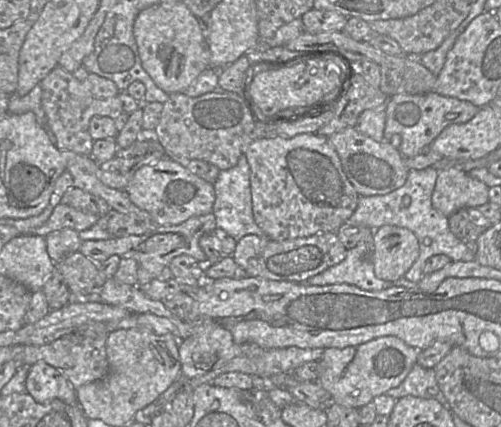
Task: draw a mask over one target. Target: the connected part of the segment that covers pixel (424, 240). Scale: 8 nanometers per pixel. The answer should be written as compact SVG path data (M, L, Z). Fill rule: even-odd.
M428 167L423 170L409 170L404 185L391 193L360 196L356 210L345 223L365 226L373 230L385 225L391 225L412 231L418 239L420 253L418 259L404 277L414 283L418 283L422 279L425 263L432 256L443 254L448 256L452 262L470 262L475 260L475 254L451 232L448 217L441 214L432 205L432 193L438 175L439 170L434 167ZM405 196L409 196L411 199L407 207L402 204Z

